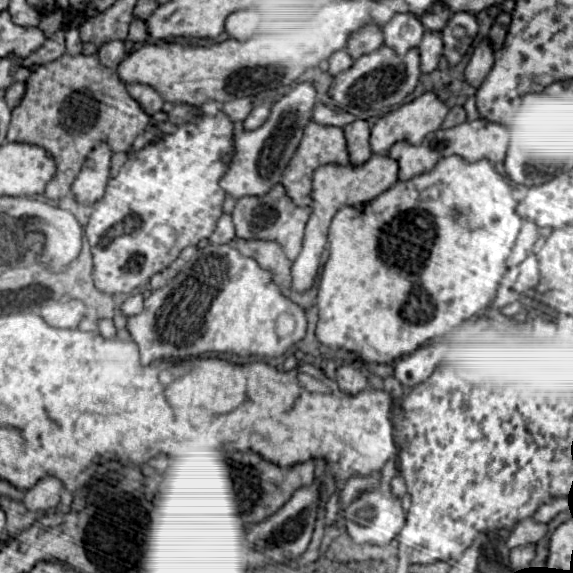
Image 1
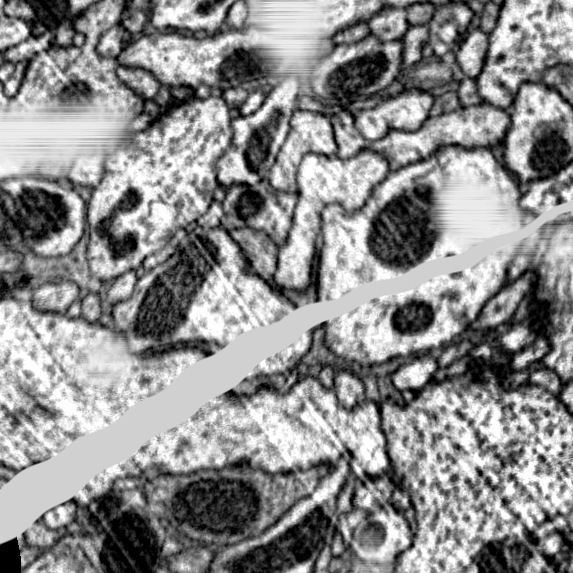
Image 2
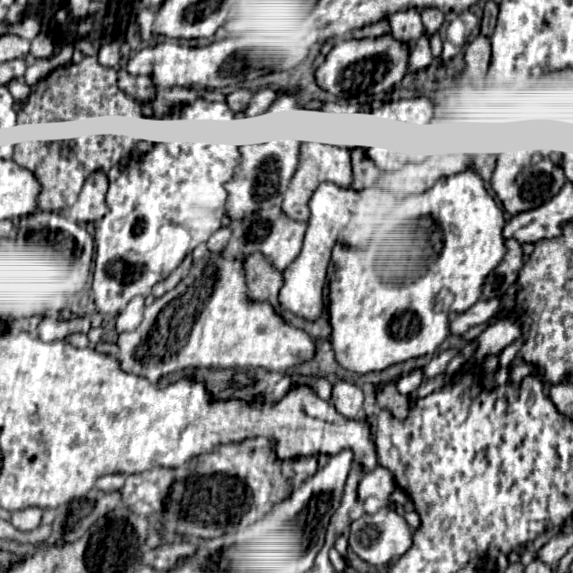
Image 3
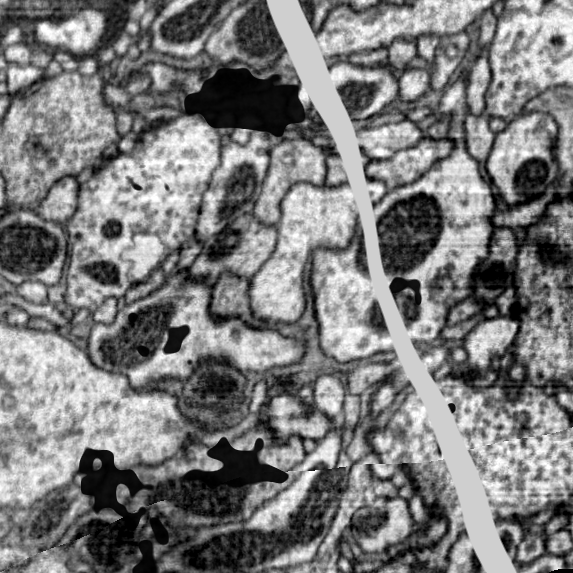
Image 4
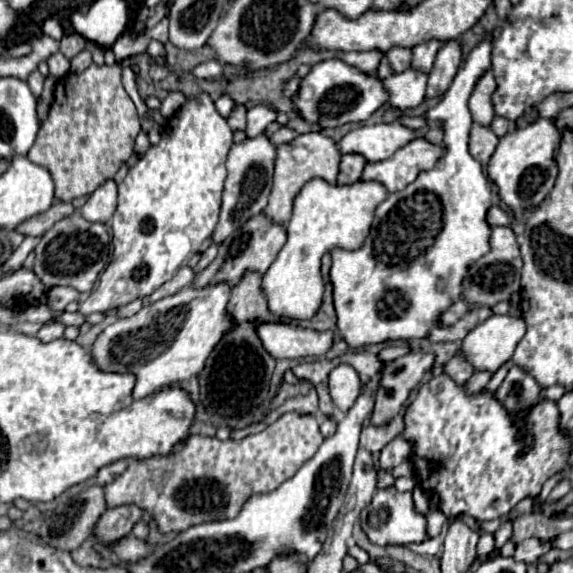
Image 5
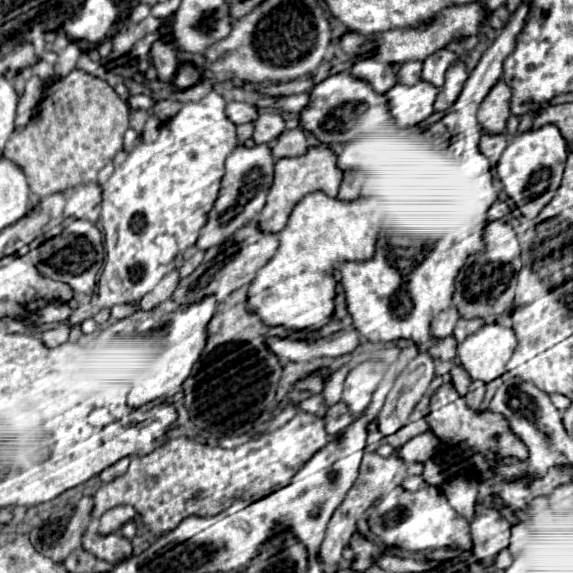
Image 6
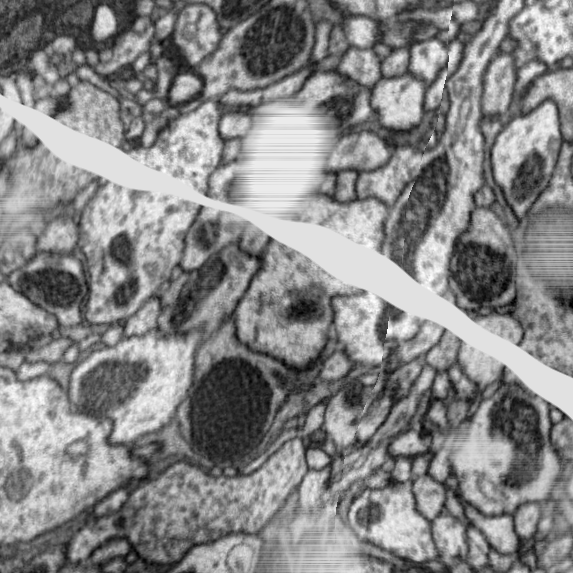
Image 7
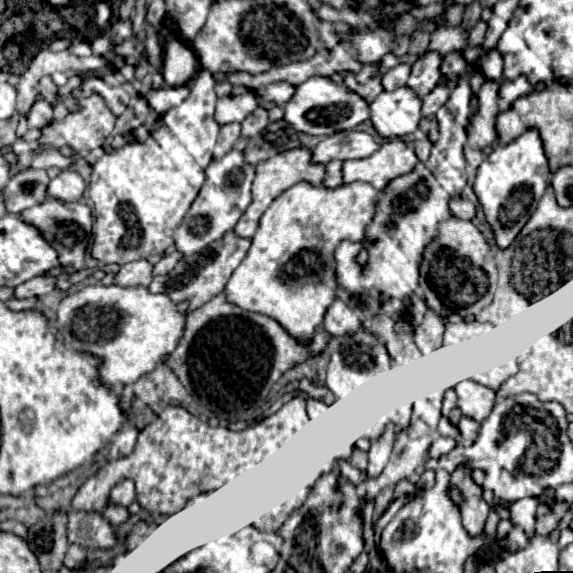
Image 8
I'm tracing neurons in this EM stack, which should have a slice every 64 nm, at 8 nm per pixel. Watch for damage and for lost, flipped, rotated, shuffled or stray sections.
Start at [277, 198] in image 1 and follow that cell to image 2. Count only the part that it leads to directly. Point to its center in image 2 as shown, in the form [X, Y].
[263, 207]

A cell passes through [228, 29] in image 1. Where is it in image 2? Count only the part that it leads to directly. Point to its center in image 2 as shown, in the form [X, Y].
[236, 18]

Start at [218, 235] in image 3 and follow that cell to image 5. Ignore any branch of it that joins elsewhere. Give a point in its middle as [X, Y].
[208, 257]

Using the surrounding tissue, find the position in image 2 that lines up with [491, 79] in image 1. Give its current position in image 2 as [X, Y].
[488, 61]

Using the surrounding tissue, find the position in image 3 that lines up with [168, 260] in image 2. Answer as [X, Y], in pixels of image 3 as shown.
[179, 282]

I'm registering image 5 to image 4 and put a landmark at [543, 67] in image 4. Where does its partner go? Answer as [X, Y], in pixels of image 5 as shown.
[547, 74]

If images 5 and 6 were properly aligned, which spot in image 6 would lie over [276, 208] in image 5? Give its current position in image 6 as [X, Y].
[276, 210]

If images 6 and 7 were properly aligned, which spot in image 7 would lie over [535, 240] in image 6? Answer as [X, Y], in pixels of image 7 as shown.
[530, 229]

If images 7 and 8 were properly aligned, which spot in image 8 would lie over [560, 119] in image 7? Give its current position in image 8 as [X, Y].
[546, 142]

